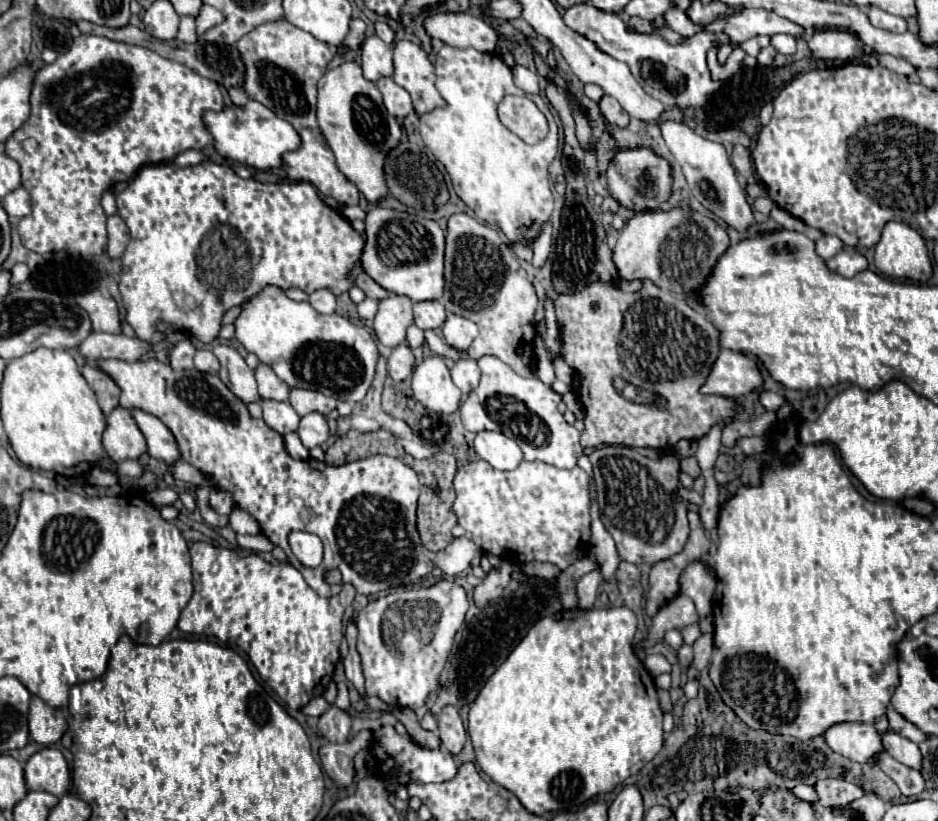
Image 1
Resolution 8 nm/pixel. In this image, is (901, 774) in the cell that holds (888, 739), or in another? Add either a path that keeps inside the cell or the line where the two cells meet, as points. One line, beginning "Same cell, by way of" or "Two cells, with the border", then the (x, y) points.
Two cells, with the border (885, 752), (894, 757), (899, 763), (903, 763), (903, 765), (921, 772)

